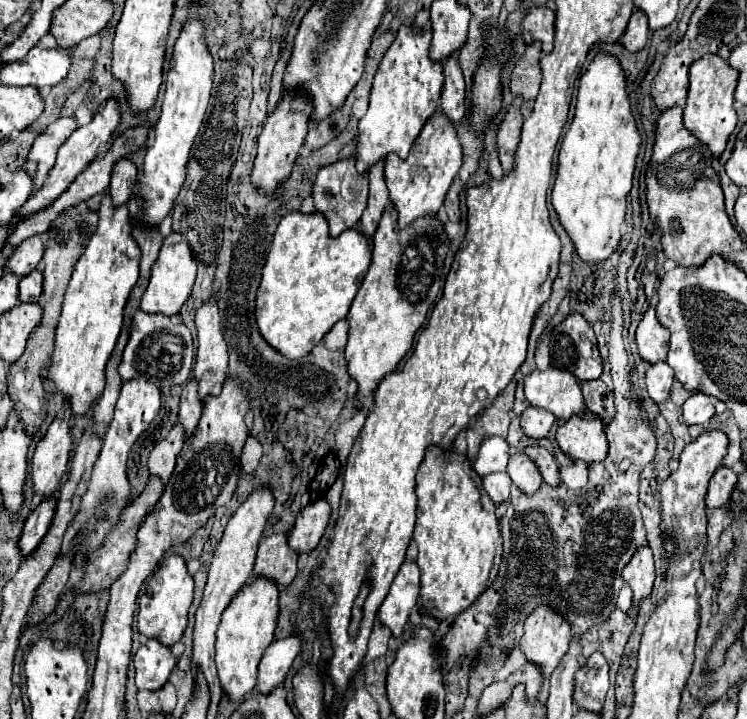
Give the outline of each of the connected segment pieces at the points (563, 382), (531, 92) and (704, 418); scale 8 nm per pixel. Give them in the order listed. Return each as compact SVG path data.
M548 366L544 372L540 372L540 370L530 372L524 378L524 392L526 392L526 398L528 398L528 402L532 406L552 412L558 420L568 420L570 416L574 416L574 414L578 414L578 412L582 412L586 408L582 392L580 392L580 384L574 378L574 374L570 374L566 370L552 368L552 366Z
M538 42L528 44L526 54L516 62L512 78L510 78L510 90L516 98L524 98L522 104L522 116L528 118L532 112L534 100L538 96L540 80L542 80L542 70L540 70L540 56L542 56L542 46Z
M698 392L698 394L692 394L682 404L682 412L684 412L686 424L704 424L714 416L714 404L710 396Z

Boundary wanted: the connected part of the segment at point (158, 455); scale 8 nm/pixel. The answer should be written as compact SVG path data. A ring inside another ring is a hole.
M176 424L170 434L150 452L148 458L148 470L156 476L160 476L164 482L170 478L172 470L174 470L174 462L176 462L176 454L182 450L186 434L182 432L184 428L180 424Z

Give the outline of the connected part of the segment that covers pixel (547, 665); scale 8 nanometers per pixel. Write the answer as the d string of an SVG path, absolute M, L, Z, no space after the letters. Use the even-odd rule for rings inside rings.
M540 604L538 608L534 608L526 622L524 622L524 636L520 640L520 650L526 654L526 658L534 664L538 664L542 668L542 676L544 676L544 686L538 694L540 702L546 702L548 698L548 678L554 672L554 668L560 664L562 656L568 652L568 642L570 642L570 622L566 620L564 614L560 614L552 604Z

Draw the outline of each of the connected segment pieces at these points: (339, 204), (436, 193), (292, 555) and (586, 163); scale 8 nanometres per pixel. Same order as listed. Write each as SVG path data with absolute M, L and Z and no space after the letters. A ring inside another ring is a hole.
M354 156L338 160L334 164L324 166L314 182L314 206L318 212L326 214L326 220L330 224L330 234L338 236L348 228L354 228L360 222L360 216L367 206L369 193L368 171L359 173L356 169Z
M436 110L426 126L422 128L422 134L418 136L418 142L414 142L410 156L406 160L398 158L398 154L388 154L386 156L386 184L390 190L390 202L398 208L398 222L400 228L406 228L410 222L424 214L436 214L438 208L442 206L458 170L462 168L462 146L456 134L454 122L442 112Z
M274 534L260 542L256 564L254 564L254 574L270 576L272 580L278 582L280 588L284 588L294 580L298 572L296 560L298 560L298 552L288 546L288 536Z
M600 52L594 56L588 70L580 78L576 114L560 146L558 174L556 174L554 190L552 190L552 206L562 226L566 228L568 236L574 240L578 256L586 262L606 260L618 248L618 242L624 234L622 222L626 214L626 196L632 188L640 144L642 144L642 138L640 138L636 118L630 108L624 68L620 66L618 56Z

